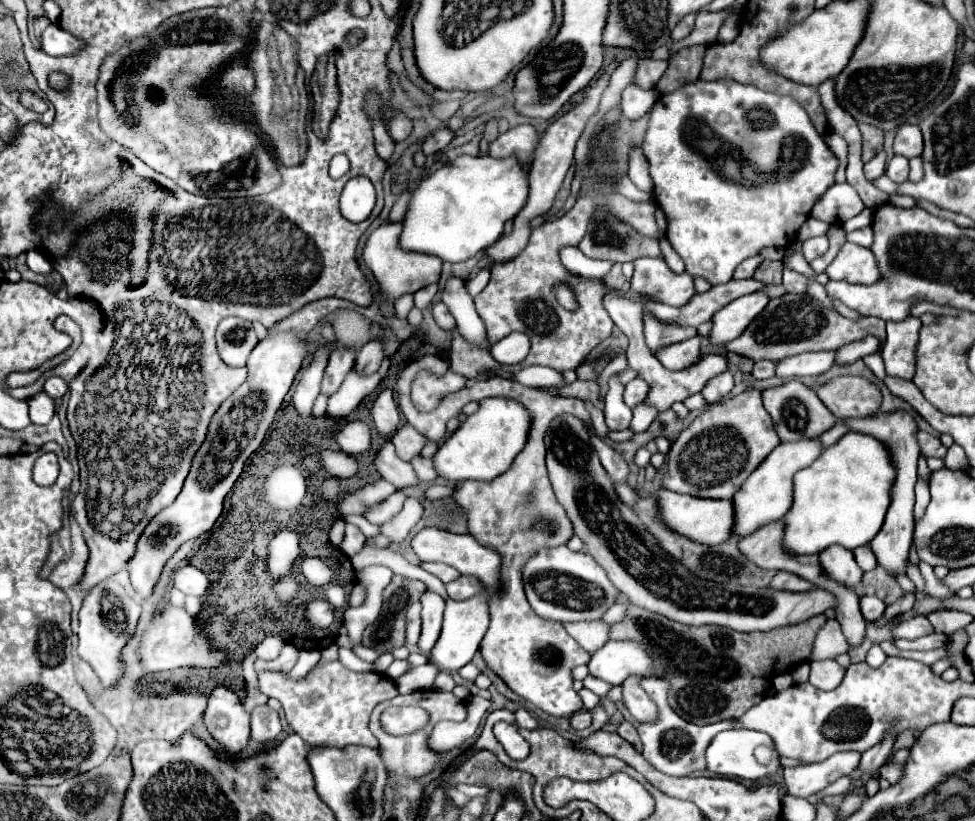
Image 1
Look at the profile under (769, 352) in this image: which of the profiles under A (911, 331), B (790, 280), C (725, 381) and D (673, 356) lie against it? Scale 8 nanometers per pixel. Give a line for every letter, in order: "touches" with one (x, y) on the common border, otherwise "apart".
A: touches (885, 334)
B: touches (794, 292)
C: apart
D: apart

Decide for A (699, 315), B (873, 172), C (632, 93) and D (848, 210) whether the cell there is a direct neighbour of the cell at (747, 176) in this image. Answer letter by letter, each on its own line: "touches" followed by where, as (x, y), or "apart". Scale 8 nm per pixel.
A: touches (722, 283)
B: apart
C: touches (654, 103)
D: touches (821, 196)

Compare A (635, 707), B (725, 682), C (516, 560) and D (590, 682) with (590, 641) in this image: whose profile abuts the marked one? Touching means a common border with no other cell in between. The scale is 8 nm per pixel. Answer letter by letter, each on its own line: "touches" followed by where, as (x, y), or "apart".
A: apart
B: touches (607, 632)
C: touches (575, 639)
D: apart

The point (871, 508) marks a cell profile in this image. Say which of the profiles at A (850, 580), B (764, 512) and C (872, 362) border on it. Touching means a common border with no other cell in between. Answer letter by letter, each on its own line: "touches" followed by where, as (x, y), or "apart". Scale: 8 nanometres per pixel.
A: touches (834, 545)
B: touches (792, 482)
C: apart

